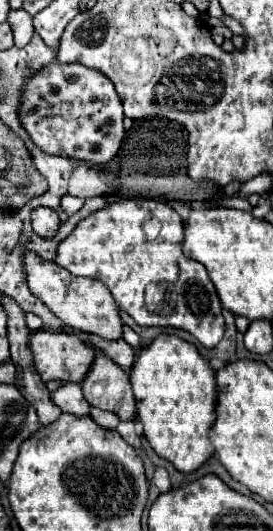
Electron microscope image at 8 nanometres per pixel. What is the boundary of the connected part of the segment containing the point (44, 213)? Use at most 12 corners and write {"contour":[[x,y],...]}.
{"contour":[[49,207],[31,211],[31,225],[39,237],[53,237],[59,213]]}

